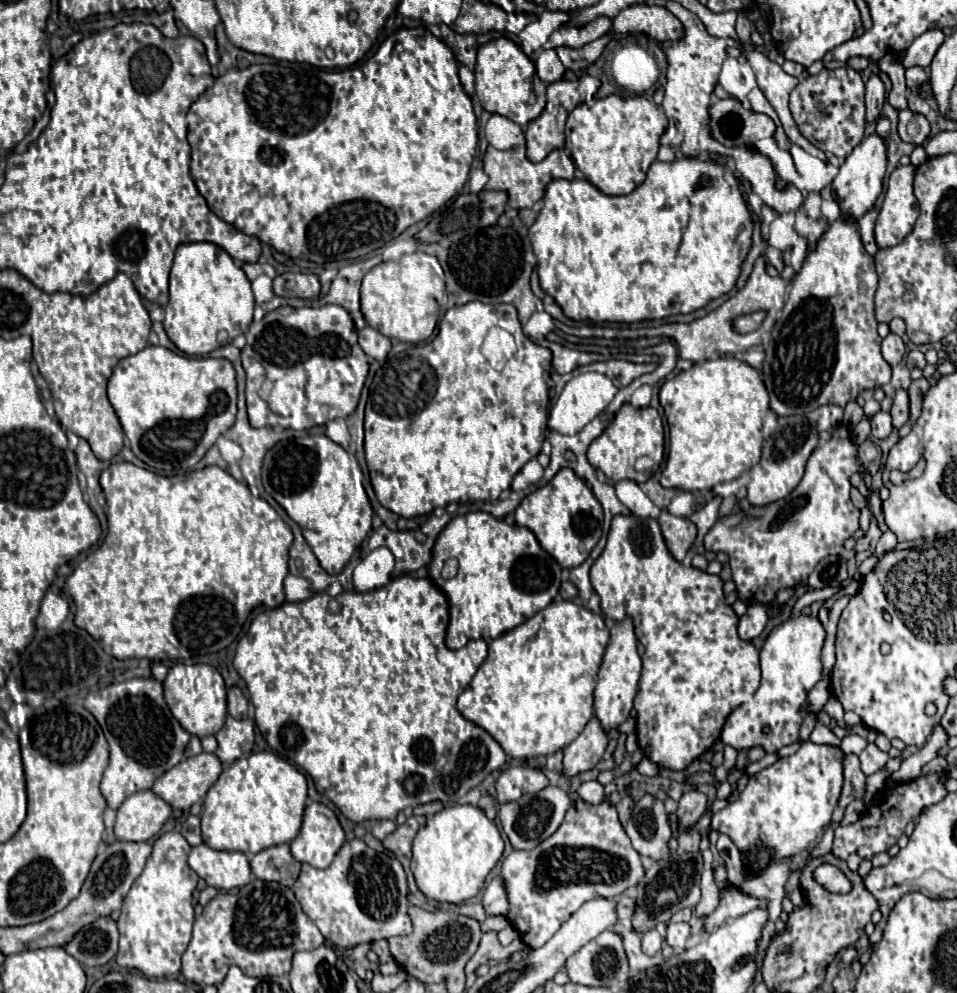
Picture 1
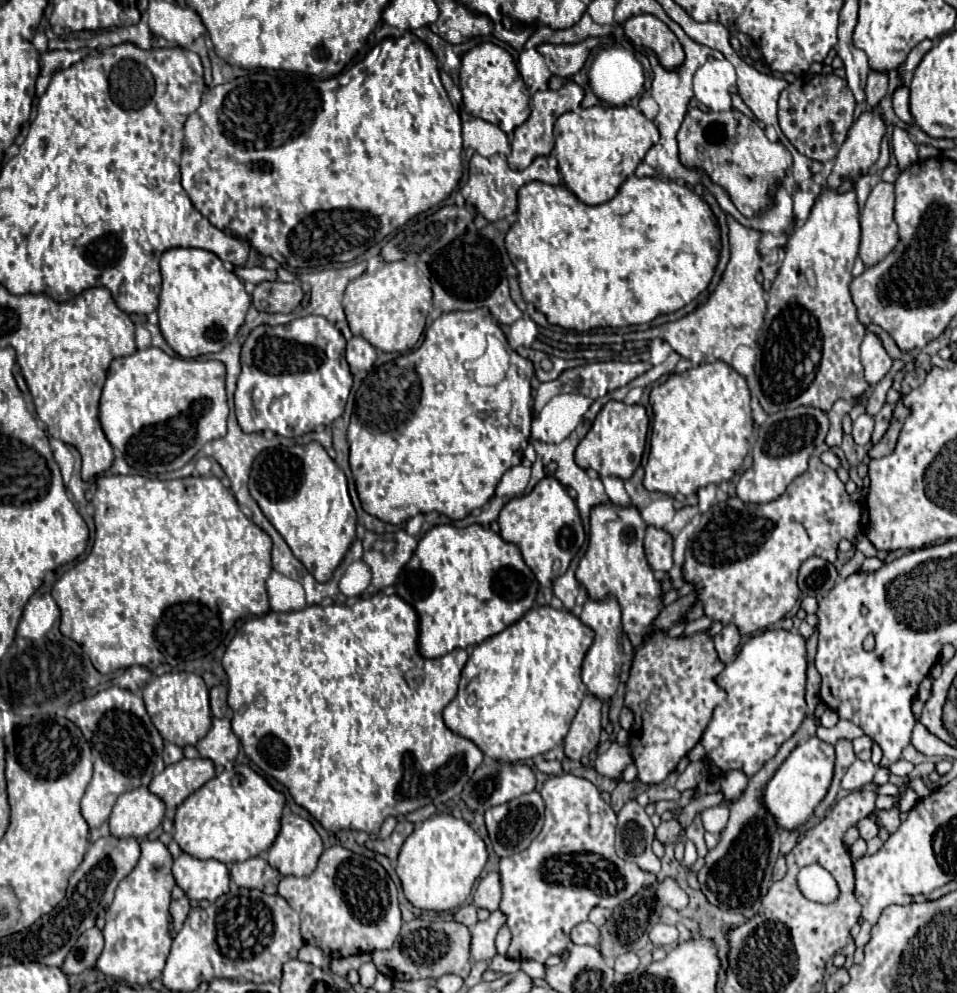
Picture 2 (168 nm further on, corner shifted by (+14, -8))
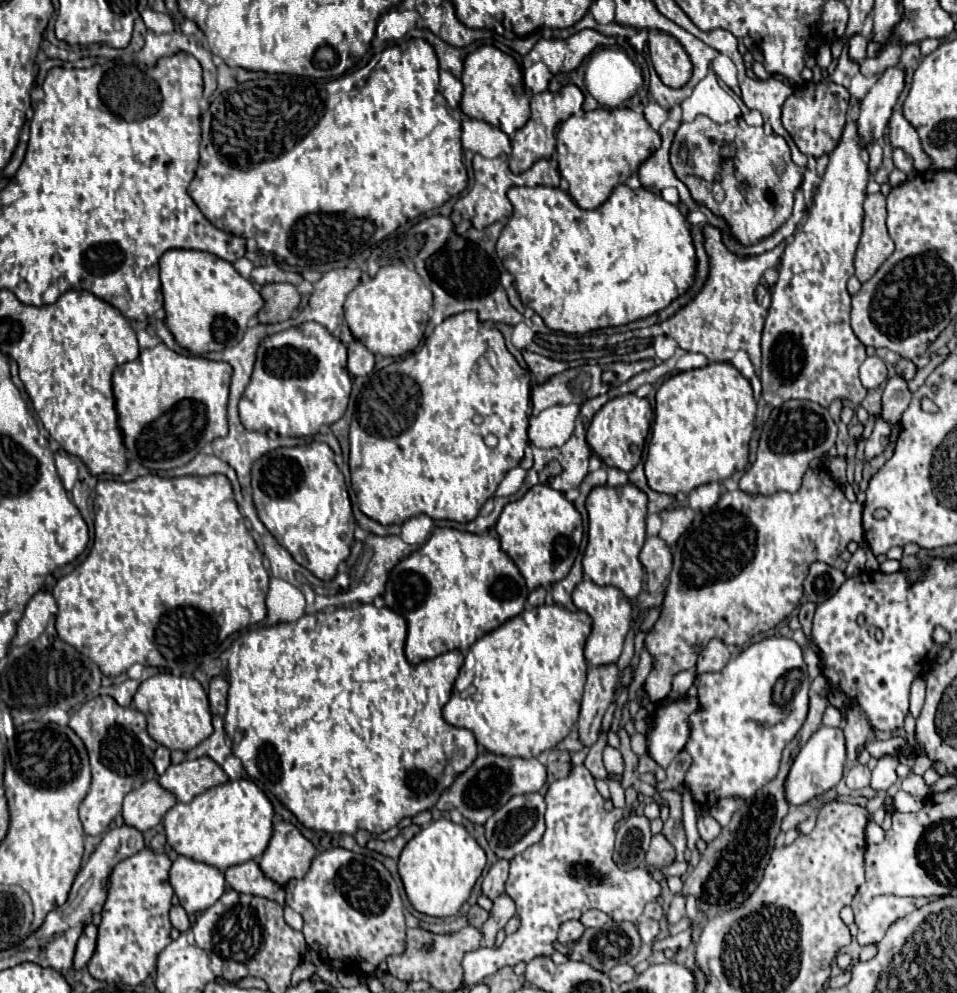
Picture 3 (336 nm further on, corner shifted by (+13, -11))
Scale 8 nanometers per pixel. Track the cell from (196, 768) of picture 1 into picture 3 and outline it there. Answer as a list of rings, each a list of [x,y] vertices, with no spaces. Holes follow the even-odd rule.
[[[209,756],[197,760],[183,760],[181,764],[173,764],[159,776],[159,784],[175,794],[179,802],[191,802],[197,794],[223,784],[229,780],[227,774],[215,760]]]

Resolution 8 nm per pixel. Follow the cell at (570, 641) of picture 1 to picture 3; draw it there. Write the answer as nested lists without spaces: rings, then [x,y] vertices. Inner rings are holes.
[[[537,606],[507,620],[499,628],[479,638],[467,652],[455,680],[451,700],[443,706],[443,718],[473,732],[477,744],[501,756],[531,758],[555,748],[575,726],[585,686],[587,662],[583,648],[591,634],[591,616],[587,612],[569,612],[563,606]]]

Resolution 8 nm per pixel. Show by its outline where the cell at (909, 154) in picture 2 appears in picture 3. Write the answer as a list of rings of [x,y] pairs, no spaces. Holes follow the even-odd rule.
[[[899,148],[893,150],[893,162],[895,162],[895,168],[899,168],[905,174],[913,170],[913,158],[909,154],[905,154],[903,150],[899,150]]]

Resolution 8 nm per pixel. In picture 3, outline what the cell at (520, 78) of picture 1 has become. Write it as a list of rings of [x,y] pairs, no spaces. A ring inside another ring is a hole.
[[[481,46],[473,54],[469,54],[465,58],[461,82],[463,82],[461,110],[469,118],[489,122],[491,126],[501,128],[507,136],[513,136],[513,132],[519,130],[529,120],[529,100],[533,92],[527,92],[527,86],[523,84],[523,72],[515,58],[501,52],[499,48]]]

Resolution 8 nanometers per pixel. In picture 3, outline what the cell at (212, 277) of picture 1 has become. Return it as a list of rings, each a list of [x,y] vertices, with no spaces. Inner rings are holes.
[[[167,250],[159,260],[159,268],[161,268],[161,286],[165,296],[165,312],[167,312],[165,322],[173,332],[175,340],[193,354],[203,356],[207,352],[235,346],[243,338],[243,332],[247,330],[247,322],[253,316],[257,316],[257,312],[263,308],[263,298],[253,288],[253,282],[243,278],[233,268],[231,262],[215,254],[199,252],[199,250]]]

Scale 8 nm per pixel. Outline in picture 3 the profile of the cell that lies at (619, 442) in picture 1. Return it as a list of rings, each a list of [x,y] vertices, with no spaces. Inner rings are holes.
[[[623,394],[609,400],[591,420],[587,430],[587,442],[591,450],[611,468],[619,468],[631,472],[635,464],[641,460],[645,438],[649,434],[653,420],[653,408],[647,398],[639,398],[637,394]]]

